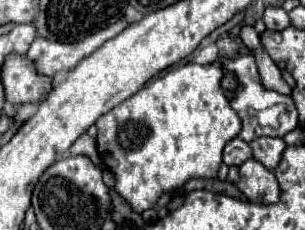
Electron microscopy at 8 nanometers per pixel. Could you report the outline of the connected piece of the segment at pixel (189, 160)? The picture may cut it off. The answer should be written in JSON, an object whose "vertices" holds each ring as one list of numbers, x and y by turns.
{"vertices":[[181,65,167,75,151,81,139,93,99,117,97,151,101,161,115,177,115,191,131,205,133,211,143,213,151,209,163,193,175,193,193,177,217,177,223,147,239,135,241,119,231,109,225,91,221,89,223,71,219,65]]}

